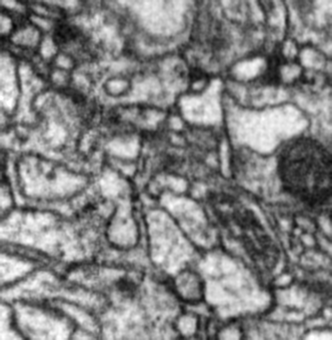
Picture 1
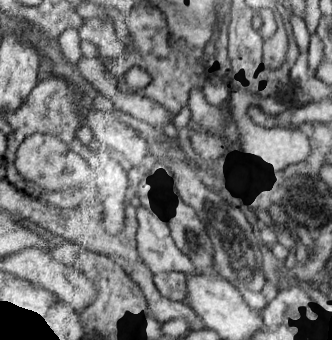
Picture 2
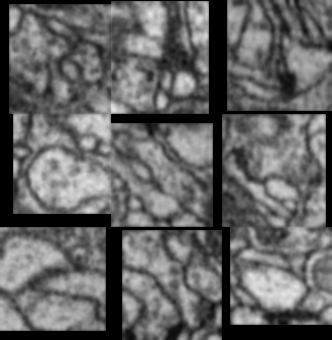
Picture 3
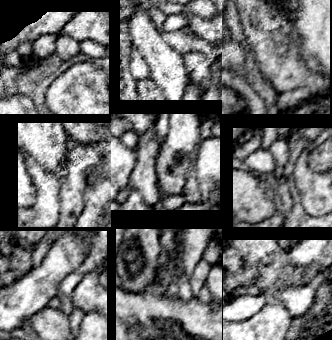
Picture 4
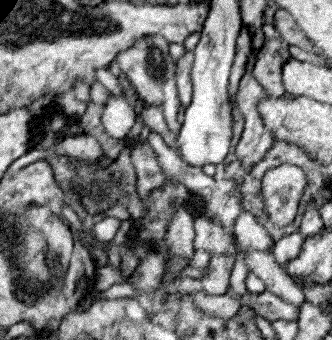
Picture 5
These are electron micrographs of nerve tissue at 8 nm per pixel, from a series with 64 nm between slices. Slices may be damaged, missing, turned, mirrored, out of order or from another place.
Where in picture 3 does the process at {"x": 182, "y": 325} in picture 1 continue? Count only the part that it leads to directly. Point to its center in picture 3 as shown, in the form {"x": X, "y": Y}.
{"x": 182, "y": 337}

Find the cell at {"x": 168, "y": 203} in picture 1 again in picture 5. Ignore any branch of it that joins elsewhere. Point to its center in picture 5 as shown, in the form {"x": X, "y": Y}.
{"x": 152, "y": 71}

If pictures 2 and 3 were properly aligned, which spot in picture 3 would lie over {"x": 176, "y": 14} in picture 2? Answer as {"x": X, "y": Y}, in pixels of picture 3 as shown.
{"x": 133, "y": 15}

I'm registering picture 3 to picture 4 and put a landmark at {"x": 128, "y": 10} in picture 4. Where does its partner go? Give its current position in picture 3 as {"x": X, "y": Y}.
{"x": 28, "y": 124}

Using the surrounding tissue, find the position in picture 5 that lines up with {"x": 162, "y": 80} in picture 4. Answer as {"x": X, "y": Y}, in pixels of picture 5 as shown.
{"x": 219, "y": 226}

